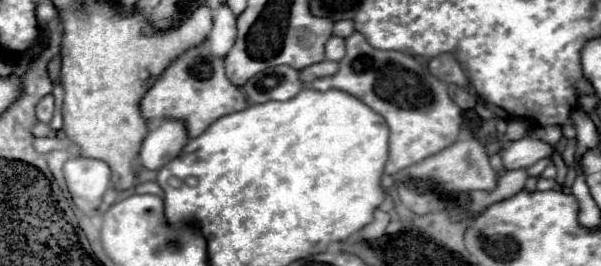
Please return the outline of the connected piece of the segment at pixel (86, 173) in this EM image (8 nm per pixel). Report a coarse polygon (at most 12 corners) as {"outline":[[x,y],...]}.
{"outline":[[76,157],[64,165],[74,205],[92,215],[110,187],[110,167]]}

